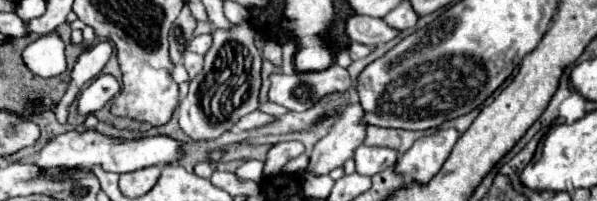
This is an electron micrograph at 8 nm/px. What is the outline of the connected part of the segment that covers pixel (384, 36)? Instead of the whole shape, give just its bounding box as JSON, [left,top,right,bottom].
[346,16,400,46]

